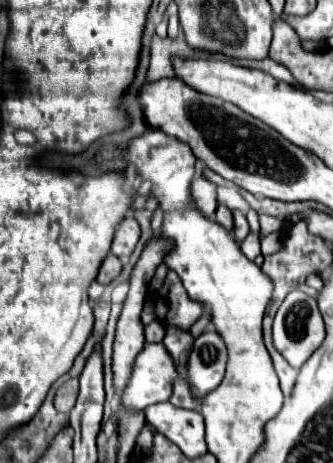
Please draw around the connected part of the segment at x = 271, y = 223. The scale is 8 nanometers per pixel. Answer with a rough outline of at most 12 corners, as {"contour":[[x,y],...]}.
{"contour":[[260,215],[260,239],[279,232],[282,223],[268,215]]}

